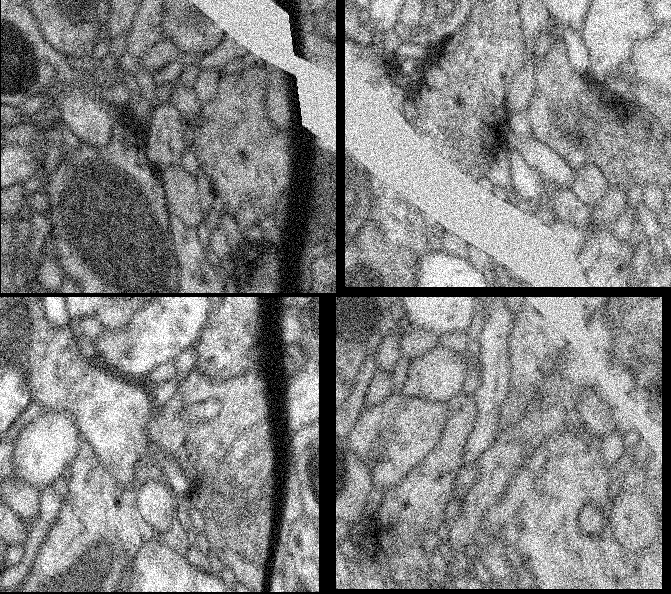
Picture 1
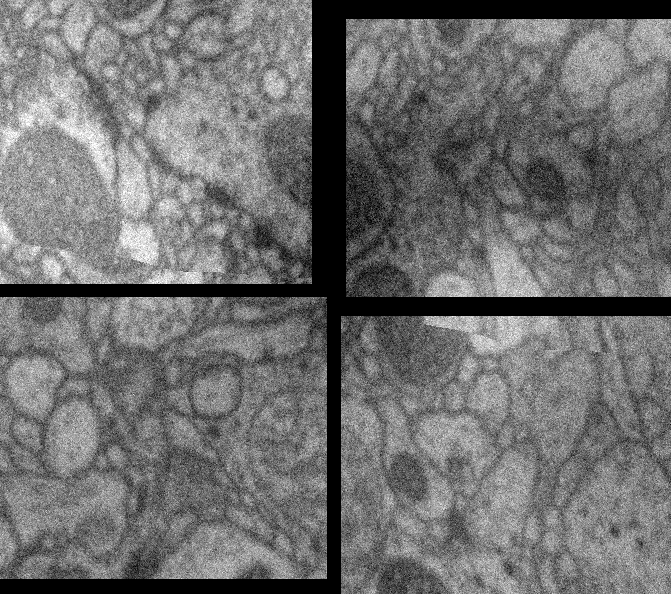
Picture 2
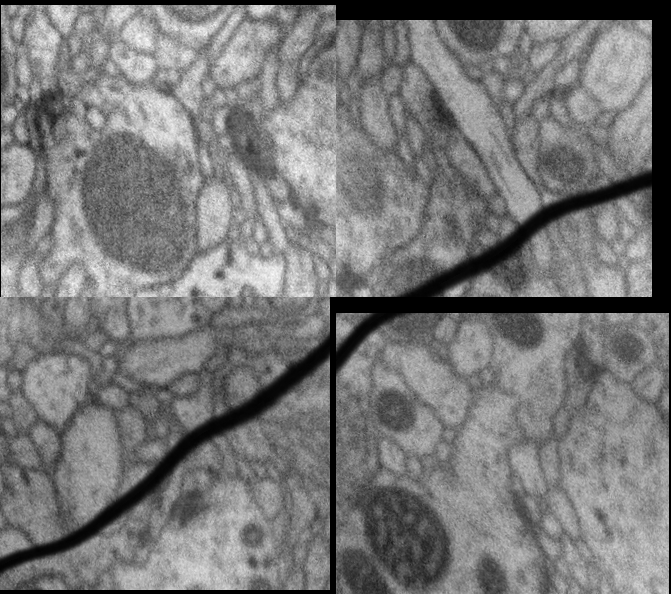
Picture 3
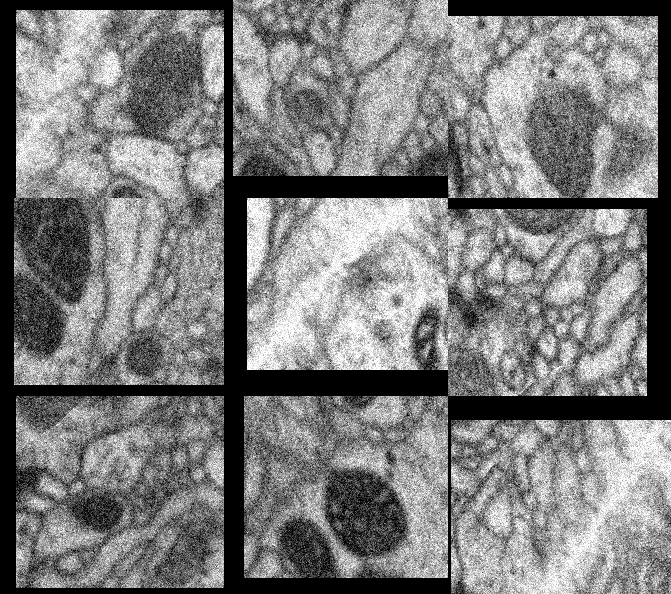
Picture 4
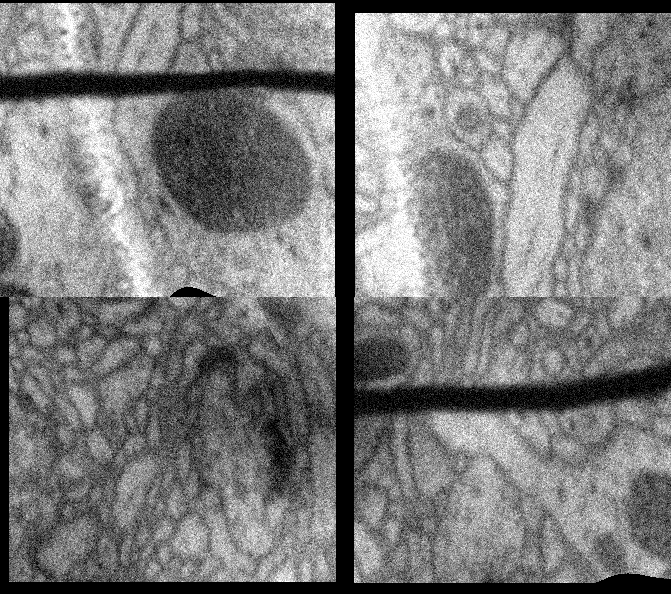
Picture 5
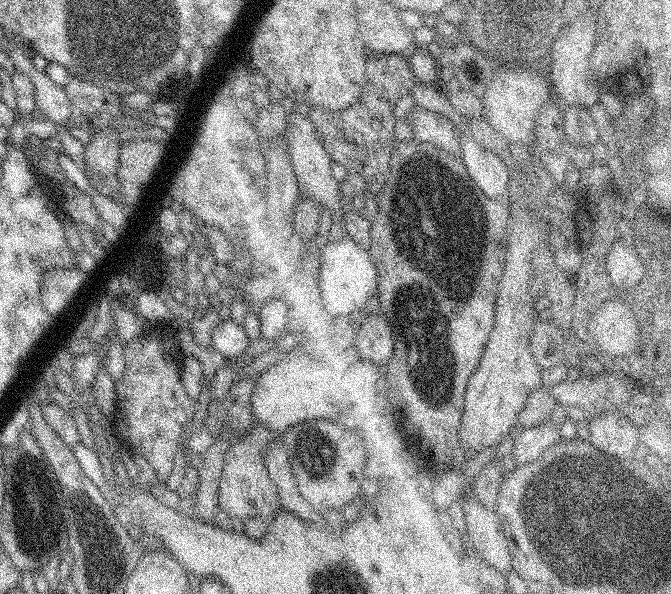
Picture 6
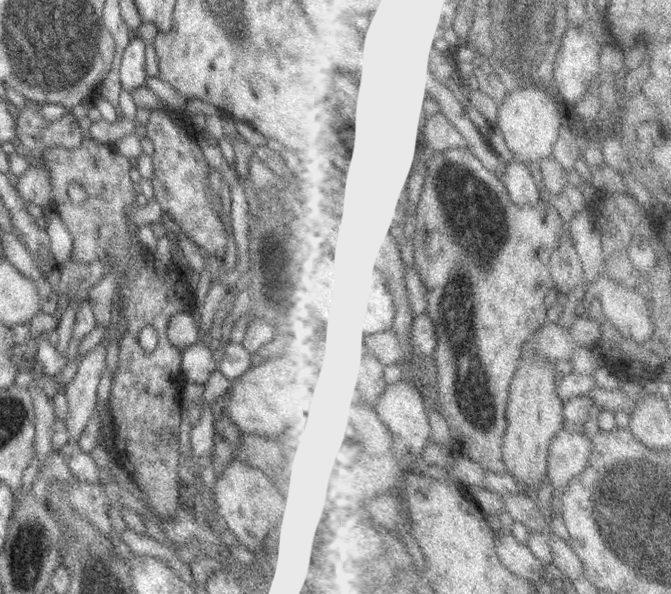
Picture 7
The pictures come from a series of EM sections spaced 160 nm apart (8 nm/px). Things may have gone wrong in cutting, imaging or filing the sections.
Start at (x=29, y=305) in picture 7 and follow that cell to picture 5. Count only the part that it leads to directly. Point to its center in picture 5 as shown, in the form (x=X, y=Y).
(x=68, y=543)

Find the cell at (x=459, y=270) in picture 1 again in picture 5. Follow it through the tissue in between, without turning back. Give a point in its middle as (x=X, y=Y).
(x=381, y=260)

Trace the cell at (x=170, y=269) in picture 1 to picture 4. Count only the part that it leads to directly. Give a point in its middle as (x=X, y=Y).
(x=450, y=352)

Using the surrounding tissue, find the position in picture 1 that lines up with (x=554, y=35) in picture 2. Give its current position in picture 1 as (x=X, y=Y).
(x=569, y=1)

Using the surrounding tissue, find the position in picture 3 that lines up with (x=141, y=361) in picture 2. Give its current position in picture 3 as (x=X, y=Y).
(x=162, y=355)

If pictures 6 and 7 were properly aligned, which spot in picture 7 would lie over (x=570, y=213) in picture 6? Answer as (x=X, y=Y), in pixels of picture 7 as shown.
(x=589, y=203)

